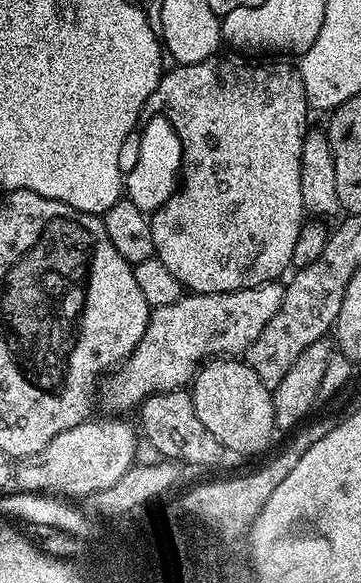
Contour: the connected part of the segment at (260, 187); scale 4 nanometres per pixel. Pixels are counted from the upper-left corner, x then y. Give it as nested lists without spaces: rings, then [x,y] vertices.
[[[213,57],[210,59],[202,60],[196,64],[188,64],[186,66],[174,65],[170,71],[167,70],[163,74],[162,79],[158,82],[158,87],[146,102],[146,111],[151,116],[165,116],[167,122],[175,127],[176,133],[179,134],[180,141],[182,142],[183,153],[188,153],[190,159],[190,173],[188,173],[188,181],[180,181],[180,186],[171,196],[171,198],[164,204],[158,211],[155,211],[150,219],[150,228],[152,229],[152,241],[154,242],[154,254],[162,264],[168,269],[168,273],[172,273],[172,277],[176,277],[176,281],[180,281],[183,288],[187,292],[196,295],[207,295],[208,293],[224,293],[225,291],[239,291],[240,289],[248,289],[249,287],[259,287],[261,283],[272,283],[281,280],[282,274],[286,269],[291,266],[290,258],[292,257],[295,248],[297,235],[301,233],[302,224],[304,222],[304,208],[302,206],[302,198],[300,197],[300,149],[302,142],[308,130],[306,124],[306,111],[308,112],[308,104],[306,101],[306,94],[304,93],[304,85],[302,84],[302,76],[297,66],[289,67],[289,62],[286,61],[246,61],[250,63],[241,63],[238,59],[220,59],[221,57]]]

